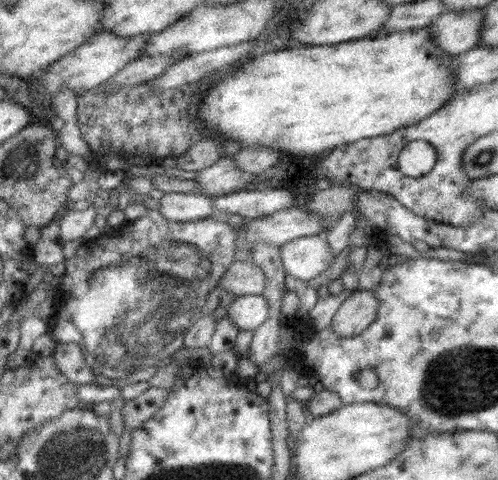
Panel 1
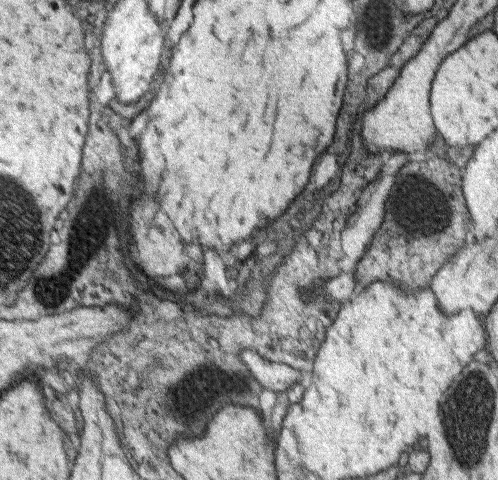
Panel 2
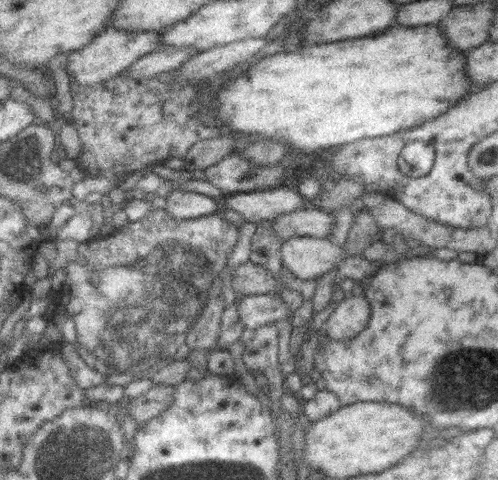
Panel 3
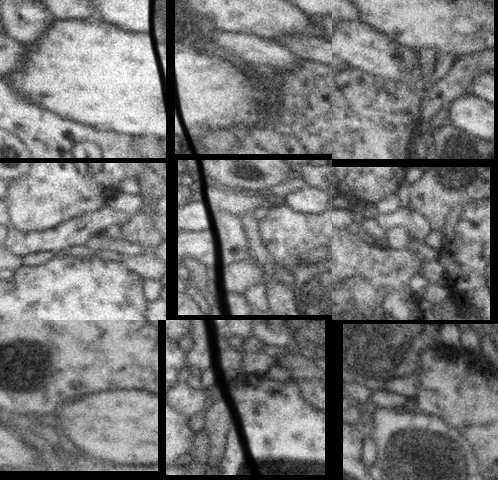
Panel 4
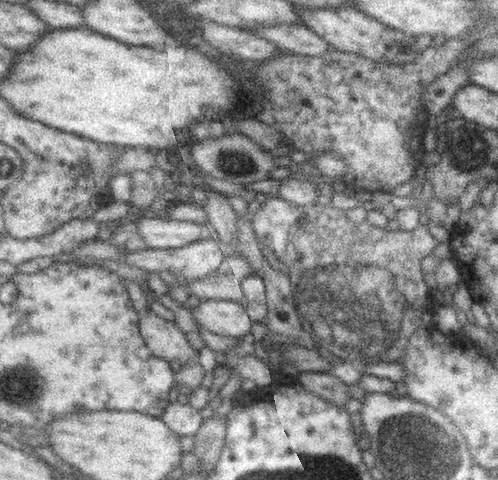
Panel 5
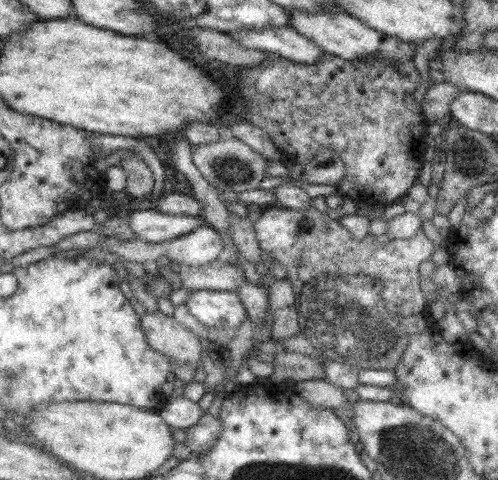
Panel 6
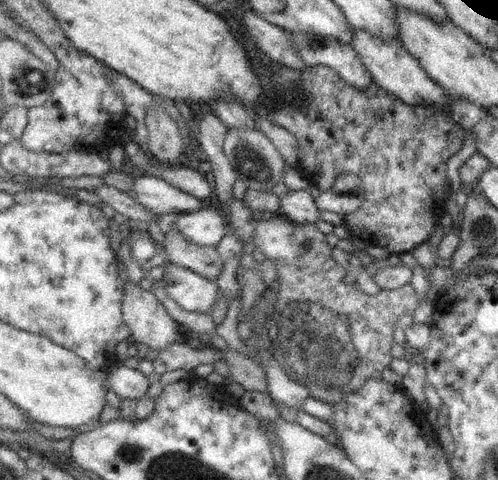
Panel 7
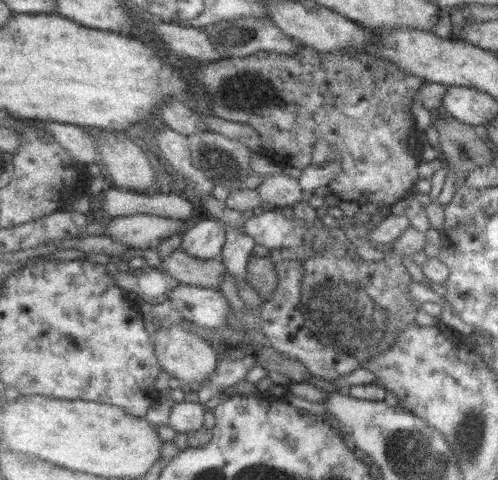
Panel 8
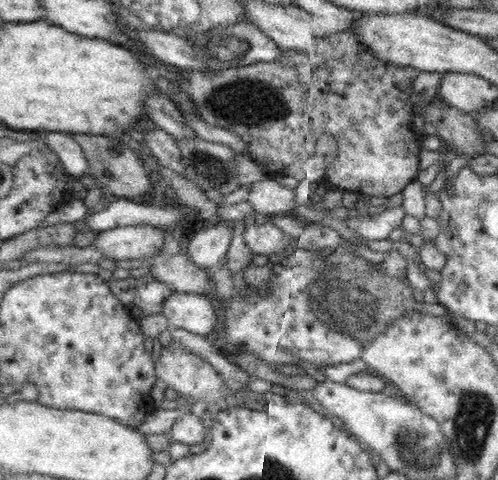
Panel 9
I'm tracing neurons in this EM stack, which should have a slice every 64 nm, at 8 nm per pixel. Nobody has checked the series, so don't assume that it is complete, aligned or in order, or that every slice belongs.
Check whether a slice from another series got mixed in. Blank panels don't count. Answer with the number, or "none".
2

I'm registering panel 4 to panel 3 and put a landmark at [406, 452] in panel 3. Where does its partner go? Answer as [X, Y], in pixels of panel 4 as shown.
[90, 441]

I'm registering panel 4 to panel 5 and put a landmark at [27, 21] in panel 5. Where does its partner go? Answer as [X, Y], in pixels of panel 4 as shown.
[27, 10]

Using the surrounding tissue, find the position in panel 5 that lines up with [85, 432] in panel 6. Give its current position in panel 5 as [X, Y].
[87, 440]

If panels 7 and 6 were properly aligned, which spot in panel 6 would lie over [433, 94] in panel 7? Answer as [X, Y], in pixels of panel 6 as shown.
[374, 41]

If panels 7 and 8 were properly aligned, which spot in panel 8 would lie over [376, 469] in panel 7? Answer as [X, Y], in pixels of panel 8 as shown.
[445, 414]

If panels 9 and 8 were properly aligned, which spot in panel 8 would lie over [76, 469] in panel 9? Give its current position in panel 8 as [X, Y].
[77, 459]

